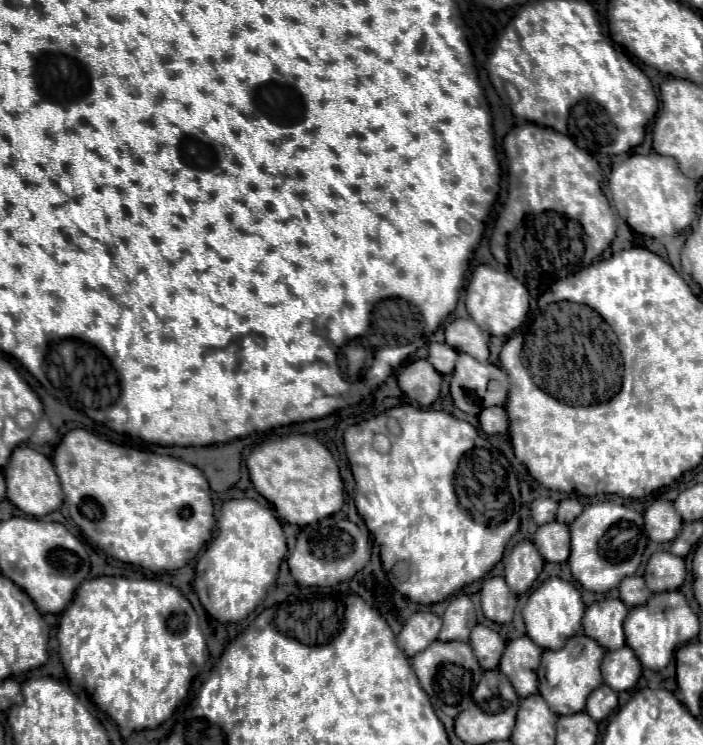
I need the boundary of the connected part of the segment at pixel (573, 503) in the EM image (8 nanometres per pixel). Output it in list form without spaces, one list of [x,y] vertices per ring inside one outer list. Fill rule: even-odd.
[[[565,498],[559,502],[559,512],[557,512],[557,522],[563,524],[571,524],[573,518],[577,518],[577,514],[581,514],[583,506],[579,504],[577,498]]]

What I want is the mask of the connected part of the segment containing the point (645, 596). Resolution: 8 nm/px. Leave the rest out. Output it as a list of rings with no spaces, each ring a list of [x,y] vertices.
[[[629,576],[623,578],[619,584],[619,598],[627,606],[643,606],[651,596],[651,590],[645,586],[645,580],[641,576]]]

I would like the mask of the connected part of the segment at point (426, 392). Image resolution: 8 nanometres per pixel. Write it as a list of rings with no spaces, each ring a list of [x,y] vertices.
[[[427,360],[411,362],[399,372],[397,380],[403,394],[419,402],[423,408],[431,406],[441,390],[441,374],[437,374],[437,370],[433,370]]]

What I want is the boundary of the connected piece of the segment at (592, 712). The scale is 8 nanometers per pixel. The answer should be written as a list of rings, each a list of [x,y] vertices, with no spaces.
[[[599,686],[597,690],[593,690],[593,694],[589,696],[587,708],[585,712],[595,720],[601,722],[603,718],[607,718],[613,710],[617,708],[617,694],[613,690],[609,690],[609,686]]]

